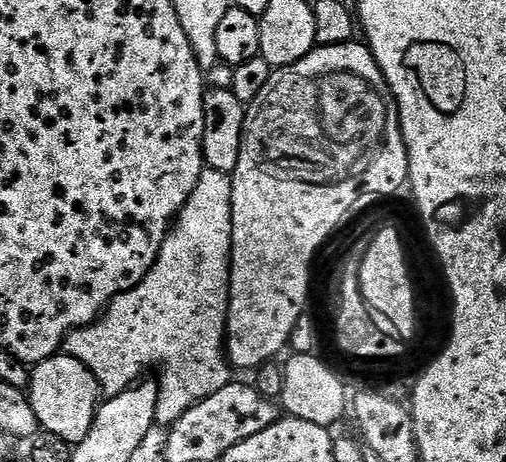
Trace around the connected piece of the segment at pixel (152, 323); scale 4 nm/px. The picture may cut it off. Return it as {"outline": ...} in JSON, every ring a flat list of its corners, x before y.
{"outline":[[208,168,202,170,199,176,199,184,195,184,195,192,191,192,191,196,187,200,187,204,173,219,168,234,165,236,165,243,161,245,161,252,155,264,147,272,147,276,143,276,143,280,135,288,125,290,122,294,116,294,108,306,105,307,104,314,89,326,81,326,77,330,72,330,65,337,63,347,64,353,69,354,75,360,79,360,85,365,95,376,95,380,101,386,101,393,105,398,114,398,119,396,123,391,129,389,138,380,146,377,145,370,157,369,161,373,159,377,159,404,157,405,157,421,156,425,162,428,172,426,175,420,179,420,179,416,183,416,183,412,187,412,197,402,202,402,207,396,211,396,215,392,219,392,219,388,223,388,231,380,231,367,229,359,225,352,225,325,229,319,229,267,233,260,233,180,230,175,219,172,218,170,210,170]]}

